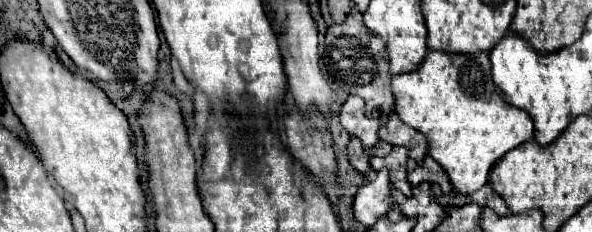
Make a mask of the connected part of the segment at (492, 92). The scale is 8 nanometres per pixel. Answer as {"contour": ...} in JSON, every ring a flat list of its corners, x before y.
{"contour":[[429,49,419,69,403,75,395,75,391,85,395,95,395,113,403,119,403,123,421,131,427,137,429,155,439,165,443,165,453,187,463,195,469,195,487,183,489,171,497,159,501,159,507,151,519,147,521,143,533,139,533,131,535,131,533,119,525,115,523,109,513,107,501,99,501,95,497,93,491,81,491,61,485,51,445,53,445,51]]}

